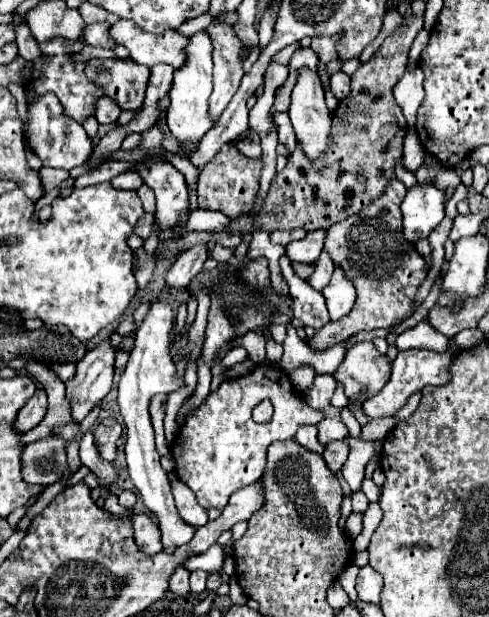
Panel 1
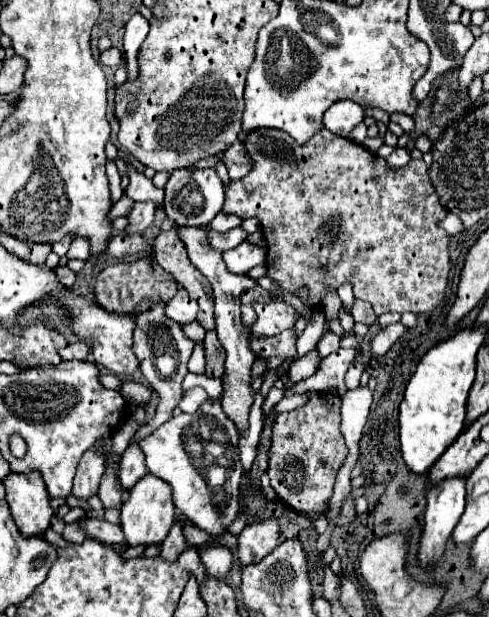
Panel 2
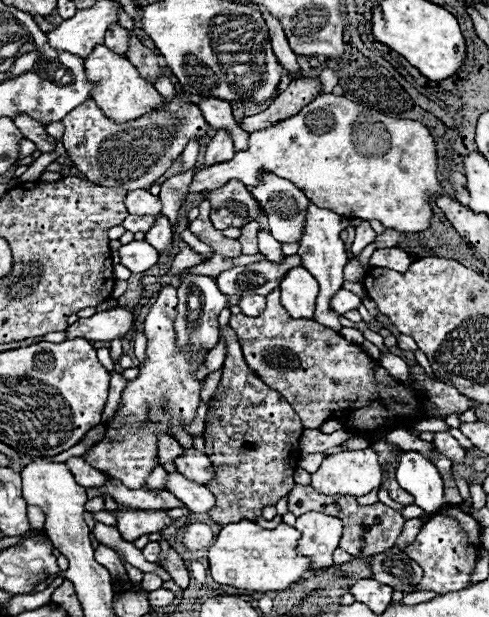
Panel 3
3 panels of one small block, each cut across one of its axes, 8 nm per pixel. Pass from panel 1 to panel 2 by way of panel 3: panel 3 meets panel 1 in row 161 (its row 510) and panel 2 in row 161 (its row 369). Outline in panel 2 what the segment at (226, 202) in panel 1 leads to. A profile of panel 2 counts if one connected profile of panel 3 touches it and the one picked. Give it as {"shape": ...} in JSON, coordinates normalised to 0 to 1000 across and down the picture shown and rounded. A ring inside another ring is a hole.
{"shape":[[[487,227],[479,230],[454,253],[454,263],[462,266],[466,279],[470,279],[470,288],[474,292],[491,292],[507,282],[511,276],[511,256],[507,256],[507,246],[499,240],[499,233]]]}

